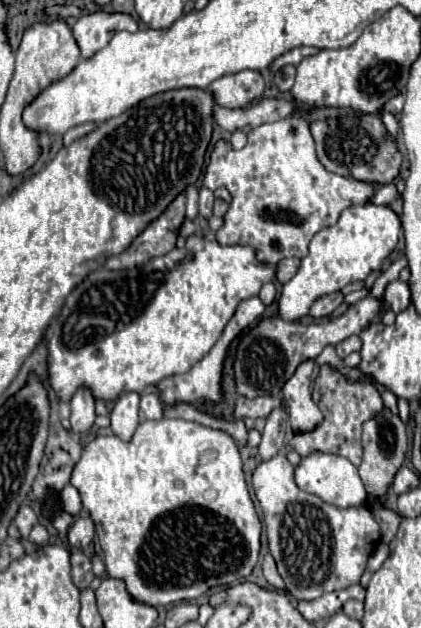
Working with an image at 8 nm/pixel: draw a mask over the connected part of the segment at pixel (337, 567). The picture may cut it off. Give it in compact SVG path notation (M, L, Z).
M284 453L258 463L252 473L252 487L264 513L270 553L276 559L286 591L294 599L318 599L328 591L346 589L360 581L366 559L380 539L378 523L368 507L338 509L316 495L300 491L294 483L294 467Z

